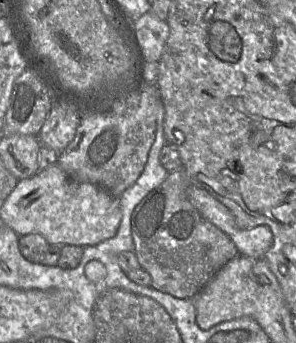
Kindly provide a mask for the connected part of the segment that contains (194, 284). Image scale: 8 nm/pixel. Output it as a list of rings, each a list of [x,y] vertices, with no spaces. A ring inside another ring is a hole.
[[[183,169],[170,172],[166,180],[136,205],[131,215],[134,253],[141,268],[150,274],[151,286],[178,299],[192,299],[227,262],[239,255],[232,239],[206,220],[190,202],[186,191],[191,183]]]

